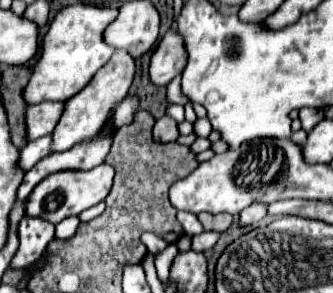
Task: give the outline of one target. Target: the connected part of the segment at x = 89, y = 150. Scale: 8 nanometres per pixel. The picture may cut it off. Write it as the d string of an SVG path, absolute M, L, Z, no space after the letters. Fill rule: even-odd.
M97 138L91 144L79 144L73 146L67 152L55 152L51 158L43 158L43 162L37 162L23 178L23 184L19 186L19 202L23 202L31 190L45 180L47 176L55 172L65 172L65 170L91 170L99 164L103 164L105 156L109 154L111 148L111 138Z

